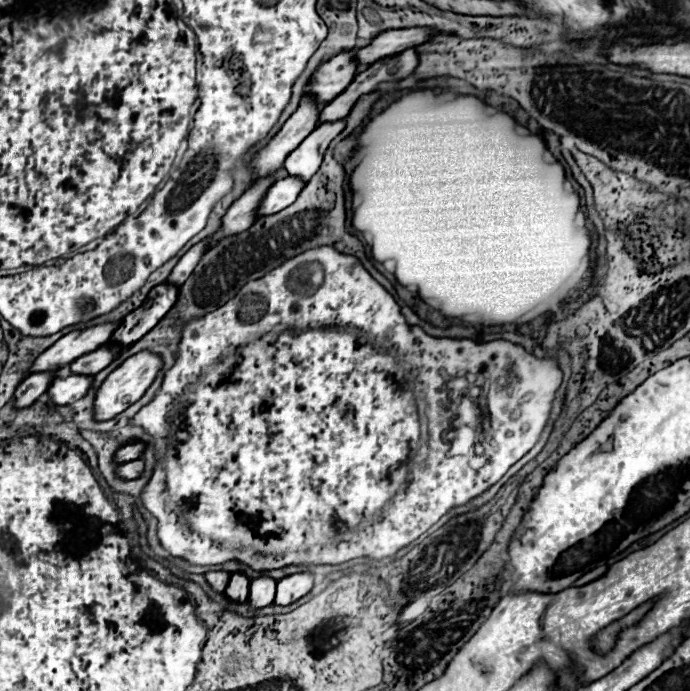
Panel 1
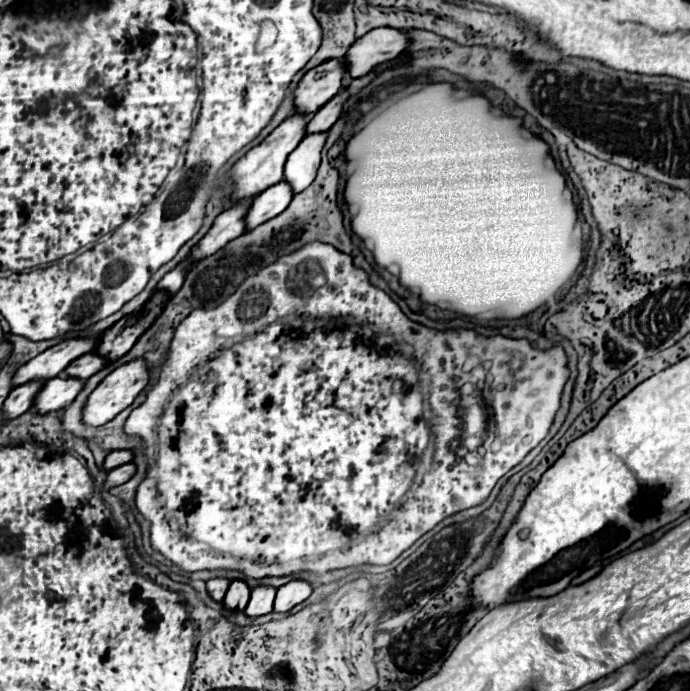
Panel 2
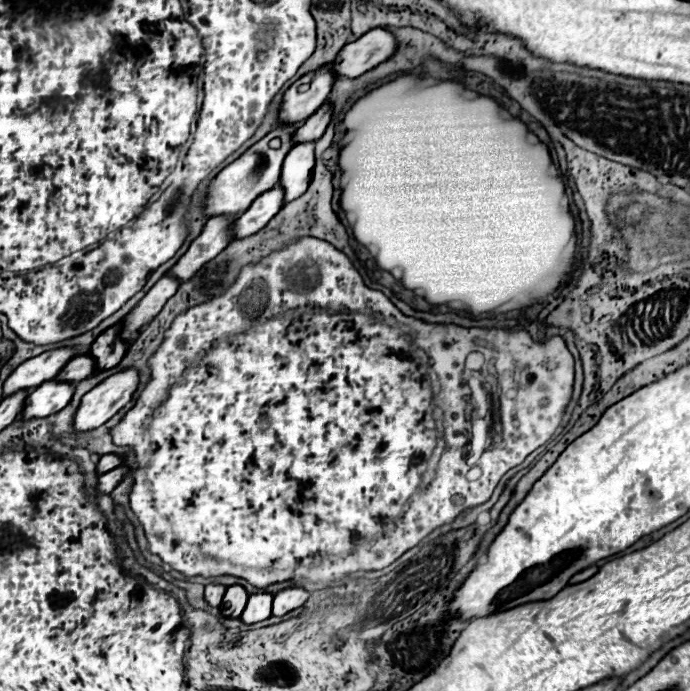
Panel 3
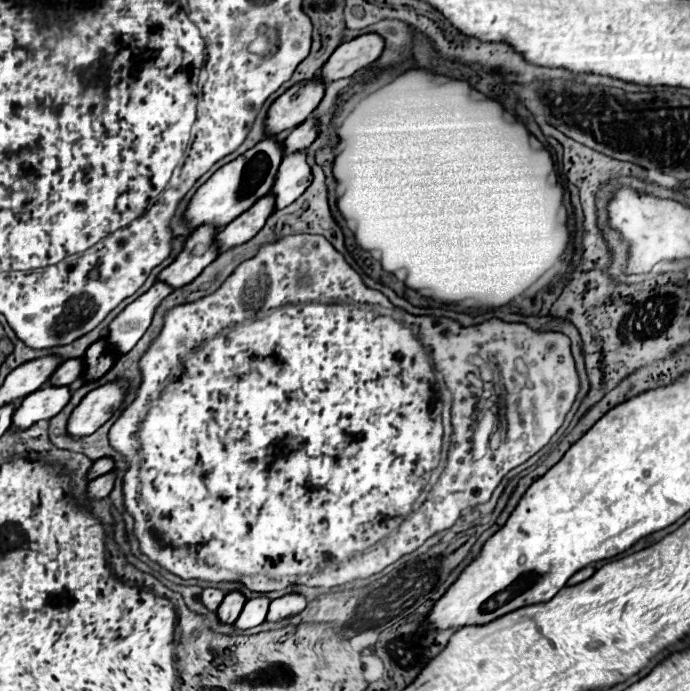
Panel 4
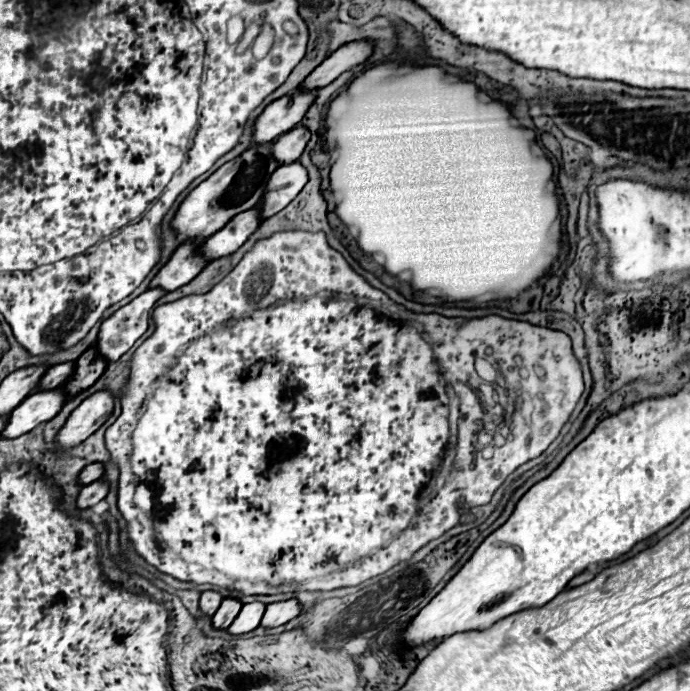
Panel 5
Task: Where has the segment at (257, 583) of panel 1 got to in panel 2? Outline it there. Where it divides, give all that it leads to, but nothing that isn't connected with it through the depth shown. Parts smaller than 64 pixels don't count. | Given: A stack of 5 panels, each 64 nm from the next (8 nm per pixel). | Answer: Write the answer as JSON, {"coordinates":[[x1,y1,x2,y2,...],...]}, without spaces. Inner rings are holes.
{"coordinates":[[260,584,260,586,252,588,252,592,250,592,250,602,248,602,248,606,246,606,246,616,258,618,258,616,262,616,262,614,272,612,274,594,276,594,276,588,266,586,266,584]]}

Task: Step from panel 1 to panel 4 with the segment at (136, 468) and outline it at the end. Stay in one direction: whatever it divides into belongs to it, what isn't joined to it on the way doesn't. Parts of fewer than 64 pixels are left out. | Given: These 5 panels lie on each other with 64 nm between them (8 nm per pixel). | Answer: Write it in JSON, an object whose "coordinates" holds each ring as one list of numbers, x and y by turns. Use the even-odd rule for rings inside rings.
{"coordinates":[[108,472,108,474,98,476,96,480,92,480,90,486,88,486,88,500,106,498,114,488,114,480,116,480,116,472]]}

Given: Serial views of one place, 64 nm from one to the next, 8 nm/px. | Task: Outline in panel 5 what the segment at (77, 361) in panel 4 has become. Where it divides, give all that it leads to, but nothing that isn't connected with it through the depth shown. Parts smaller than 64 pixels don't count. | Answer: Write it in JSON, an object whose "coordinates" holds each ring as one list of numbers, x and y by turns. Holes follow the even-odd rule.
{"coordinates":[[64,362,64,364,60,364,60,366,52,366,52,368,44,374,44,378,40,380,38,390,52,390,52,388,64,386,64,384,72,378,74,368,76,368,76,362]]}

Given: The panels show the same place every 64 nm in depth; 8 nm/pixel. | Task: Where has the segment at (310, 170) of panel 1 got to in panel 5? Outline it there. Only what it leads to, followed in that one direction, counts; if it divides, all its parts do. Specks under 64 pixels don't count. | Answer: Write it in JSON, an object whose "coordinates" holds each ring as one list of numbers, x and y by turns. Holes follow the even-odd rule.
{"coordinates":[[298,160,278,166,276,174,272,174,268,182,264,198,260,200,262,218,270,218,278,214,284,206,288,206,288,202,292,202,296,194,300,194,306,182,308,182,308,170]]}

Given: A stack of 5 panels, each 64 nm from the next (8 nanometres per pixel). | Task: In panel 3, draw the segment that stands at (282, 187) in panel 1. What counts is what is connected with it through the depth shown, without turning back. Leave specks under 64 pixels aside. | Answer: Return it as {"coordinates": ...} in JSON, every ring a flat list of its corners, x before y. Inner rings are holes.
{"coordinates":[[276,186,276,190,268,190,264,198,256,198,252,206,234,222,234,240,246,238,254,232,258,232,270,218,274,218,284,206,284,188]]}

